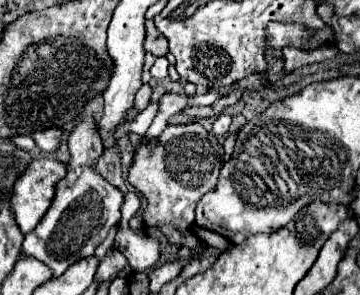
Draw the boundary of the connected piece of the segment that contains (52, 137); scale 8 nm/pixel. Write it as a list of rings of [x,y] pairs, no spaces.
[[[49,128],[45,132],[33,132],[31,136],[35,140],[35,144],[43,150],[43,152],[53,152],[59,148],[61,144],[61,130],[57,128]]]

